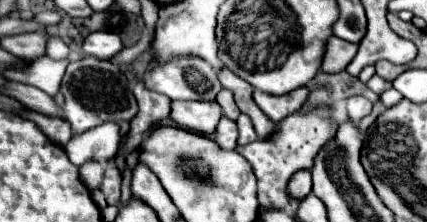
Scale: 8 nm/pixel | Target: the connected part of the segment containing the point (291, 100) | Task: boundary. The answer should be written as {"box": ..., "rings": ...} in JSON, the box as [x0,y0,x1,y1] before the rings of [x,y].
{"box":[254,88,308,122],"rings":[[[298,88],[290,94],[284,94],[284,96],[274,96],[274,94],[266,94],[266,92],[254,92],[254,100],[256,104],[264,110],[264,114],[274,120],[274,122],[280,122],[284,120],[286,116],[298,112],[302,108],[302,104],[306,102],[308,98],[308,88]]]}

